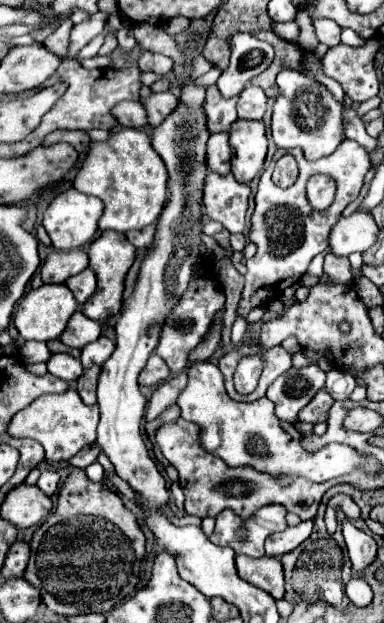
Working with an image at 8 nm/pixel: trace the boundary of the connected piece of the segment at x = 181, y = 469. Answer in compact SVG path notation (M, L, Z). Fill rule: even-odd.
M178 418L176 422L164 424L158 434L156 434L156 442L164 454L164 458L176 466L178 476L180 476L180 486L186 494L184 500L184 508L186 514L194 514L200 518L206 516L218 516L224 508L232 508L238 516L242 516L242 520L252 518L256 510L260 510L266 504L284 504L288 502L288 510L296 512L302 520L312 520L316 516L318 504L324 496L326 490L330 490L336 484L342 482L352 482L352 476L344 476L338 480L330 480L324 484L314 484L308 482L304 478L298 478L292 482L292 486L282 488L278 484L278 480L274 476L268 474L260 474L256 472L252 466L244 466L244 468L230 468L228 464L224 464L220 458L208 454L202 446L200 446L200 428L192 422L186 422L182 418Z

